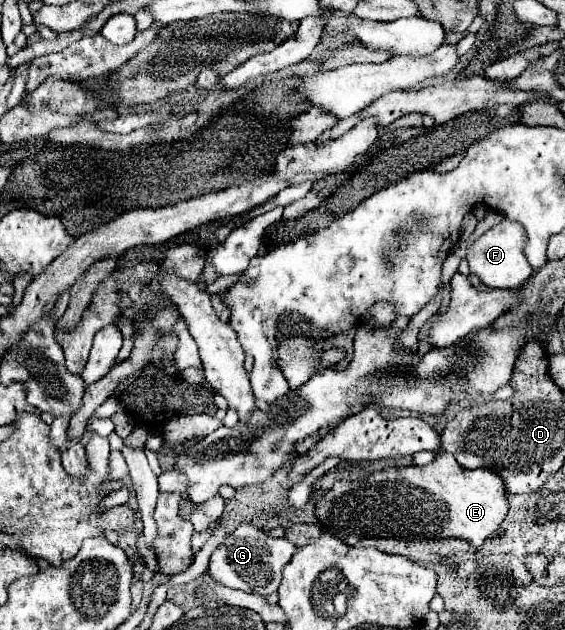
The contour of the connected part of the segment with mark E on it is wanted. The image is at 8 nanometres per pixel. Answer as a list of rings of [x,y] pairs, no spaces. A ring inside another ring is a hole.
[[[438,452],[436,460],[428,466],[390,468],[354,482],[338,480],[316,502],[316,516],[322,528],[348,546],[362,538],[460,538],[470,544],[484,544],[498,530],[506,514],[508,494],[502,478],[488,468],[466,470],[446,452]]]

